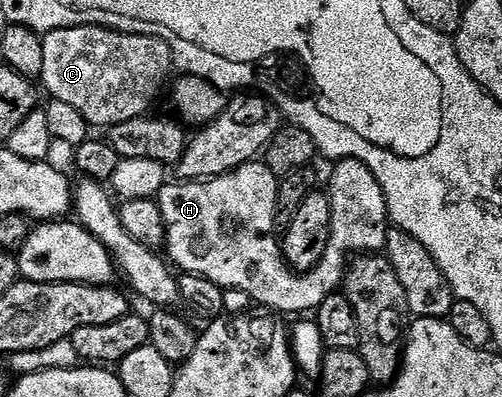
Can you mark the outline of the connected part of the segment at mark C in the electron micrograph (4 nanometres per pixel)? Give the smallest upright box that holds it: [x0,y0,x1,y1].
[40,25,173,129]

